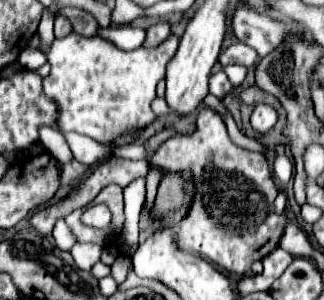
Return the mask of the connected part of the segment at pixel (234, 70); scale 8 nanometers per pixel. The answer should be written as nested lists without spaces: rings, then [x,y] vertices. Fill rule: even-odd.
[[[225,65],[223,71],[227,73],[227,77],[231,79],[231,85],[233,85],[235,89],[243,83],[243,79],[245,79],[245,75],[247,75],[247,69],[245,69],[245,67],[239,67],[239,65]]]

